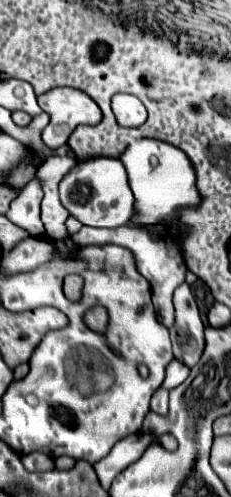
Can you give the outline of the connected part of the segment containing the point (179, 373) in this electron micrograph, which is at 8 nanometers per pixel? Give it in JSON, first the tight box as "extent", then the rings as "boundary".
{"extent":[163,360,191,390],"boundary":[[[171,360],[171,364],[167,366],[167,376],[165,376],[165,380],[163,380],[163,386],[165,386],[167,390],[179,386],[179,384],[189,376],[189,372],[191,372],[191,370],[185,368],[185,364],[181,364],[179,360]]]}

